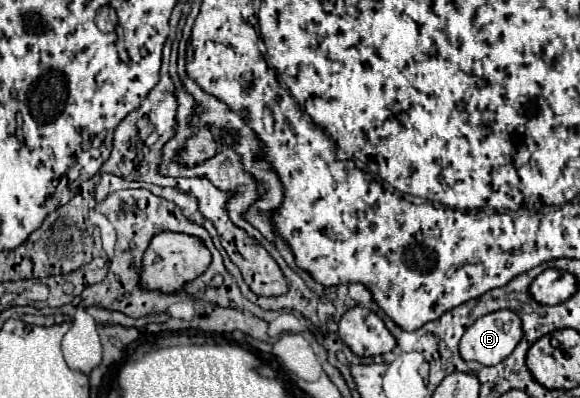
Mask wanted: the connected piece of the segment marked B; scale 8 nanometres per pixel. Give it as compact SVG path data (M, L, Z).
M499 310L475 320L459 342L459 354L465 362L495 366L503 362L521 340L521 324L515 312Z

